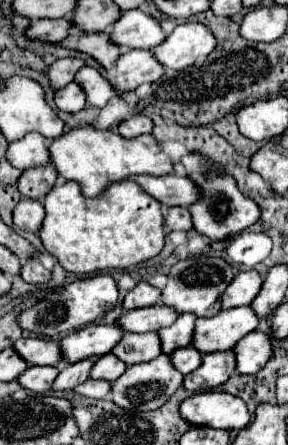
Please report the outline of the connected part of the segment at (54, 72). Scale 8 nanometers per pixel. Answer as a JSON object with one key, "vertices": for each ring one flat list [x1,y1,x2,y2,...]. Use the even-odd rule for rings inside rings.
{"vertices":[[65,57,65,59,59,59,55,61,51,67,49,67,49,81,55,89,61,89,65,87,67,83,73,81,75,73,83,67,85,63,77,57]]}

